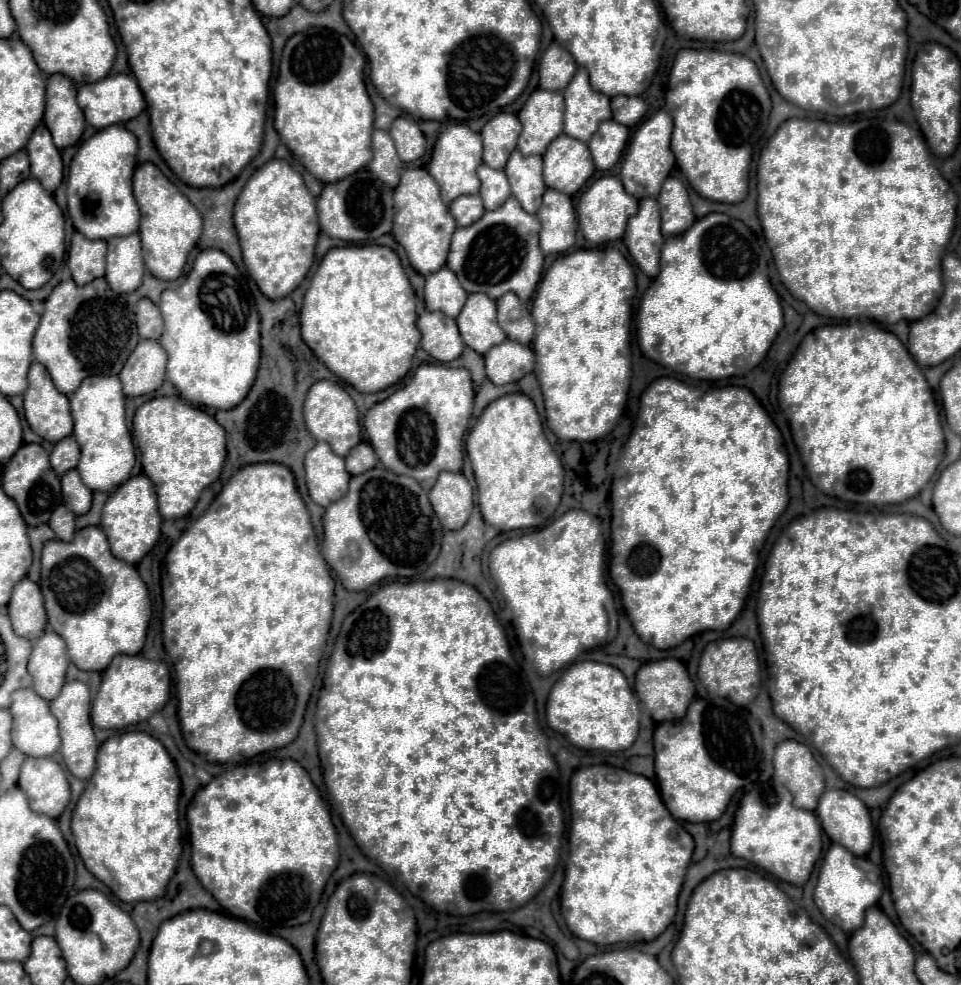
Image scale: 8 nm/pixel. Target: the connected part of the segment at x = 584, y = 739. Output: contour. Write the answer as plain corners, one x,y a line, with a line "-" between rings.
597,661
573,663
553,685
547,699
547,725
583,749
629,749
639,733
639,717
639,699
625,675
617,667

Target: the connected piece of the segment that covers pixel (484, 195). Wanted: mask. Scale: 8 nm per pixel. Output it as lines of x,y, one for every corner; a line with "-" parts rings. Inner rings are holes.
479,165
477,175
481,179
481,184
479,181
479,190
481,185
479,195
485,203
485,209
491,211
491,209
501,207
501,203
505,203
505,199
511,195
505,171
497,171
497,169
491,169
487,165

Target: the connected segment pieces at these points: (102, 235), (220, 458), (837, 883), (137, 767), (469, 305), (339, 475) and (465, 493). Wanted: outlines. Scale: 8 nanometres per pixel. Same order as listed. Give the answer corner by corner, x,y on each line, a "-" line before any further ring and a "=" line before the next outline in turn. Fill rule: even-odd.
121,125
97,131
75,153
67,177
67,203
75,229
87,239
111,239
139,229
139,207
131,189
135,165
137,139
=
155,397
147,403
143,403
133,417
133,433
137,439
137,449
141,453
141,465
143,473
153,481
157,501
159,501
159,513
165,519
183,519
191,513
195,507
201,491
209,487
219,475
221,467
227,457
225,449
225,429
205,411
199,407
179,399
179,397
=
833,845
821,863
819,881
817,881
813,899
827,921
851,933
863,925
865,911
877,905
881,891
883,891
883,883
881,883
879,867
875,867
865,857
855,857
849,849
841,845
-
875,869
877,869
877,877
875,877
=
125,731
109,737
101,745
97,755
97,771
75,805
71,829
85,867
99,881
103,881
119,901
153,901
165,895
167,883
175,875
183,851
177,813
179,793
181,781
177,767
159,739
143,731
=
469,293
465,307
457,317
463,341
479,355
485,355
485,351
507,339
505,331
497,325
495,315
497,307
493,299
485,293
=
319,441
305,455
305,473
309,495
321,507
335,503
349,489
351,475
345,469
345,459
335,455
329,443
=
443,471
429,491
429,501
445,529
461,529
473,511
473,487
463,475

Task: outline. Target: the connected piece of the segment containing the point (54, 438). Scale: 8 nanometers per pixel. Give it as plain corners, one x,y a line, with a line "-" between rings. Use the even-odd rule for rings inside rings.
41,363
31,365
29,387
23,399
27,423
39,437
49,443
57,443
71,435
73,417
69,411
69,399
65,393
55,389

